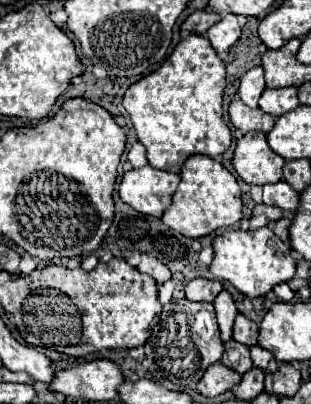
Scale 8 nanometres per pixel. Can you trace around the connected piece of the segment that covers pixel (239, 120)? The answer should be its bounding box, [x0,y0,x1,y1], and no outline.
[228,98,276,134]

